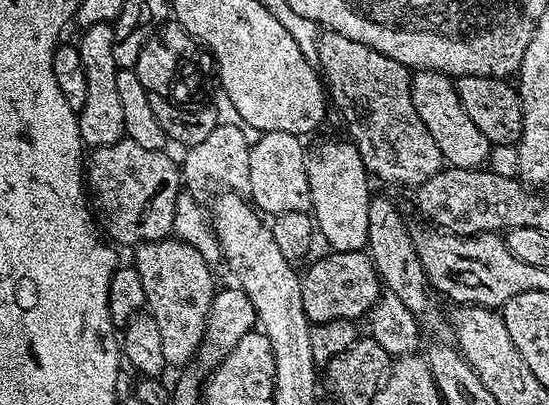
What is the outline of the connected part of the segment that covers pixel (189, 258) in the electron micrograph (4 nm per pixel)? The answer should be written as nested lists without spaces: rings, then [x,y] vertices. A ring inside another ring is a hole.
[[[176,237],[138,243],[134,251],[137,252],[134,253],[131,263],[139,273],[139,281],[143,281],[147,314],[155,321],[155,325],[159,325],[159,338],[163,344],[163,357],[166,364],[185,362],[188,364],[196,356],[201,338],[205,336],[205,318],[208,317],[209,306],[213,303],[215,294],[214,268],[205,260],[203,253],[199,253],[199,249],[187,245],[182,239]]]

